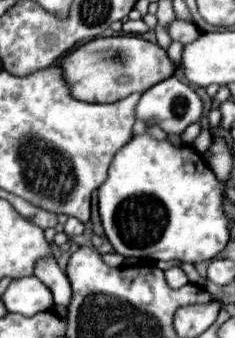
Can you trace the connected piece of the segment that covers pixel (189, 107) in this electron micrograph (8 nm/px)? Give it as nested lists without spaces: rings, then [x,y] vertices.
[[[172,75],[164,81],[156,83],[154,87],[150,87],[142,95],[140,103],[136,105],[136,119],[144,121],[144,123],[154,121],[166,135],[182,135],[188,125],[200,123],[200,119],[202,119],[202,101],[188,83],[182,83]]]

